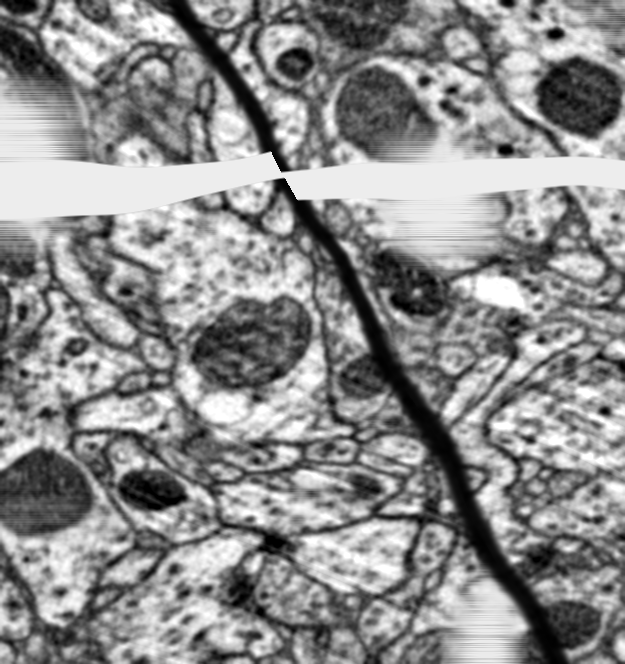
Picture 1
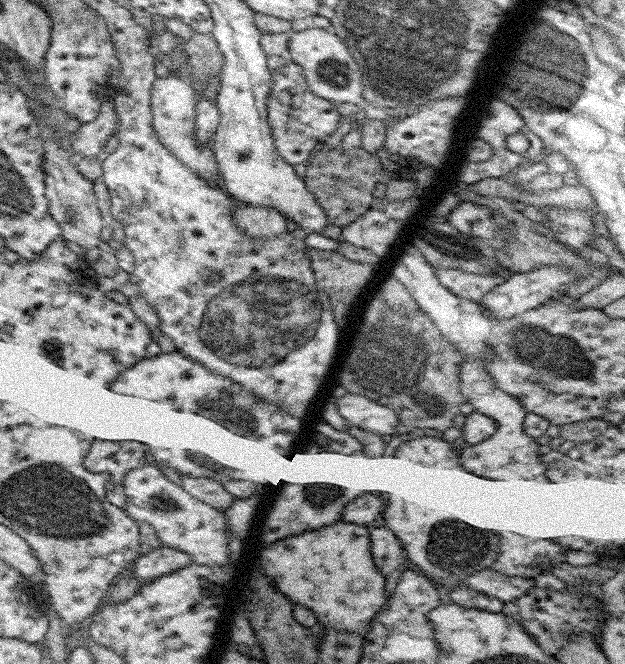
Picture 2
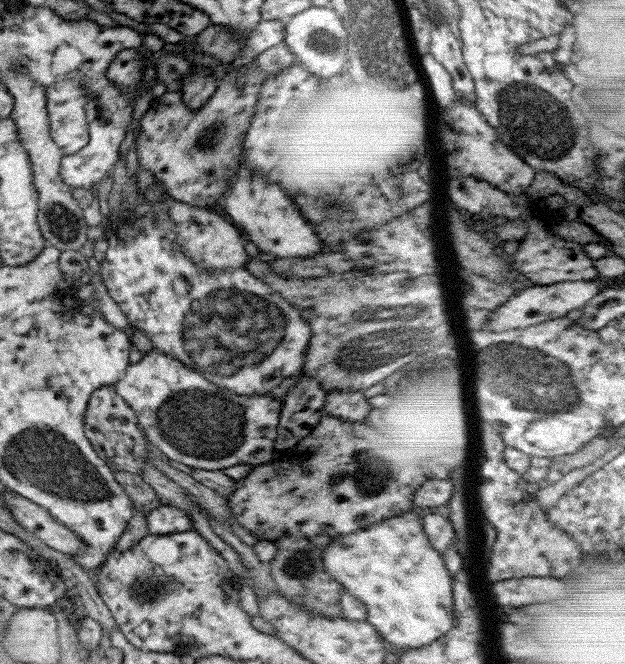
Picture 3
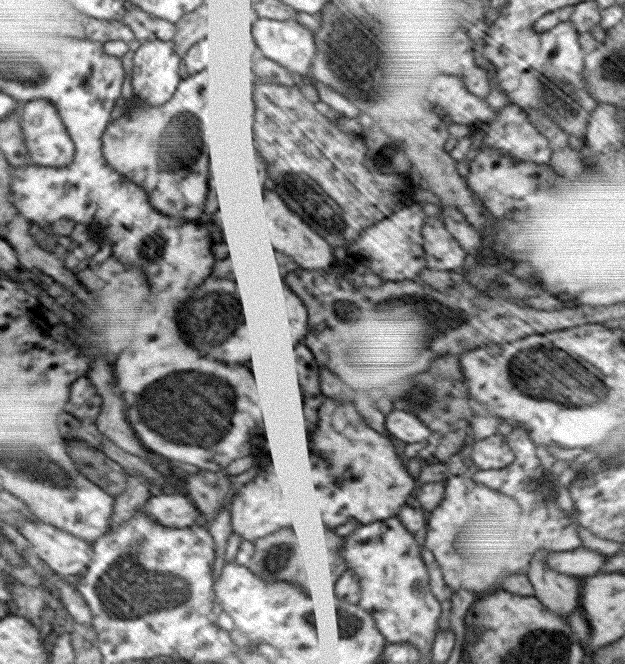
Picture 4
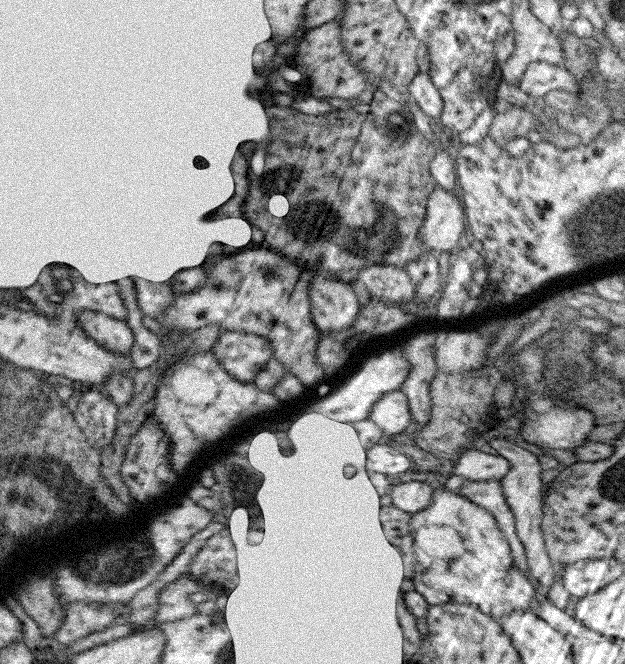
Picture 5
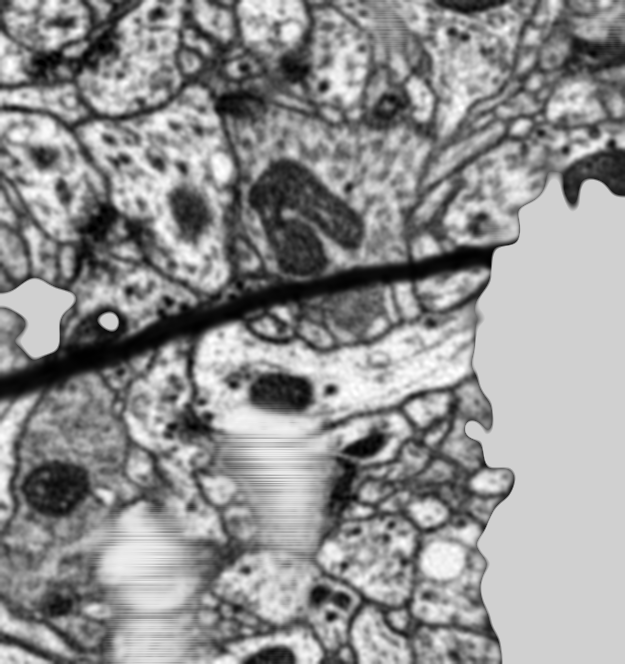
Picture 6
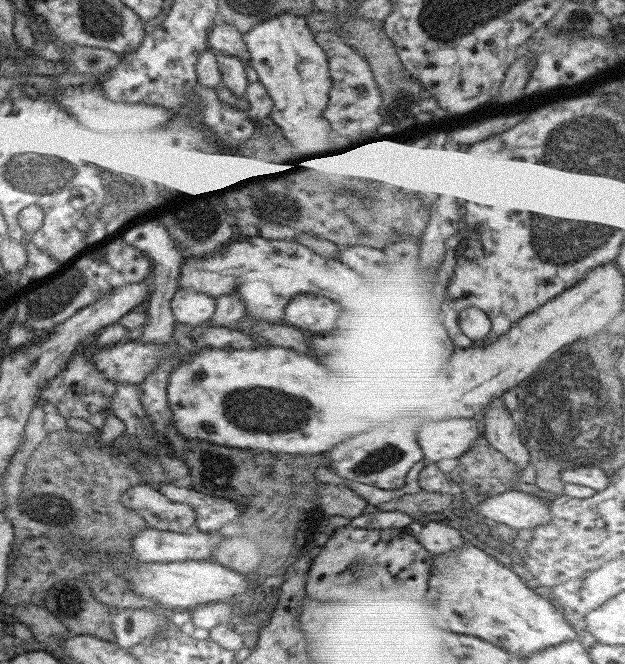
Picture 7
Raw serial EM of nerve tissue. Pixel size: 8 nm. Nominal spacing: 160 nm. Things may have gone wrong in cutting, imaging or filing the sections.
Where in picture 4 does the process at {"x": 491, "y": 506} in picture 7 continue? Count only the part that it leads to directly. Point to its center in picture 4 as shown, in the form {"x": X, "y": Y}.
{"x": 492, "y": 453}

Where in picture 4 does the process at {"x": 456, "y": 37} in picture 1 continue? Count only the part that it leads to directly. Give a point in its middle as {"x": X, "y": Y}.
{"x": 446, "y": 91}

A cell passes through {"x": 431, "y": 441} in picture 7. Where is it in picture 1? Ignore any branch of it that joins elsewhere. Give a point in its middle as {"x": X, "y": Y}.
{"x": 405, "y": 448}

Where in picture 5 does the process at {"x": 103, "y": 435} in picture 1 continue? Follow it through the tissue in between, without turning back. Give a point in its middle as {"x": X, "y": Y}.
{"x": 97, "y": 416}

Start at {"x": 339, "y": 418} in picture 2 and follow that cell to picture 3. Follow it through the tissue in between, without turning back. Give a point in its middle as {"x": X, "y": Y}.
{"x": 348, "y": 405}

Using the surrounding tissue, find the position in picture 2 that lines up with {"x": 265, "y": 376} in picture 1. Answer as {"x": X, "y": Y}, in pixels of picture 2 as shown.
{"x": 279, "y": 354}

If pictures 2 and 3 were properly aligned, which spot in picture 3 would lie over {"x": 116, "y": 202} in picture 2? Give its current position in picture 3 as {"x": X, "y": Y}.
{"x": 107, "y": 217}

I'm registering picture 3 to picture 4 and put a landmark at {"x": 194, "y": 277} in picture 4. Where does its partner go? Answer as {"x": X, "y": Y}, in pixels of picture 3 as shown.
{"x": 206, "y": 286}

